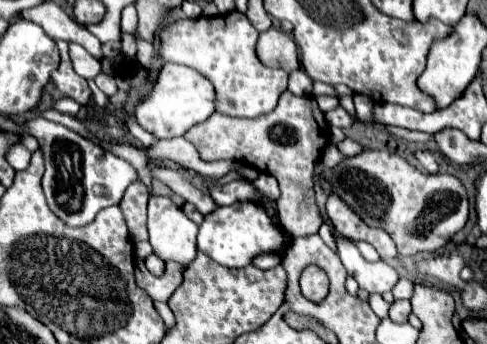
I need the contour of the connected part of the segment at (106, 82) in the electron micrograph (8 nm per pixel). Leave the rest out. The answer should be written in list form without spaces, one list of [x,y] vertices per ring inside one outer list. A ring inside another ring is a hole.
[[[99,73],[97,77],[95,77],[95,83],[97,83],[97,87],[105,93],[105,95],[113,95],[115,91],[117,91],[117,85],[115,85],[115,79],[111,77],[111,75],[105,75],[105,73]]]

